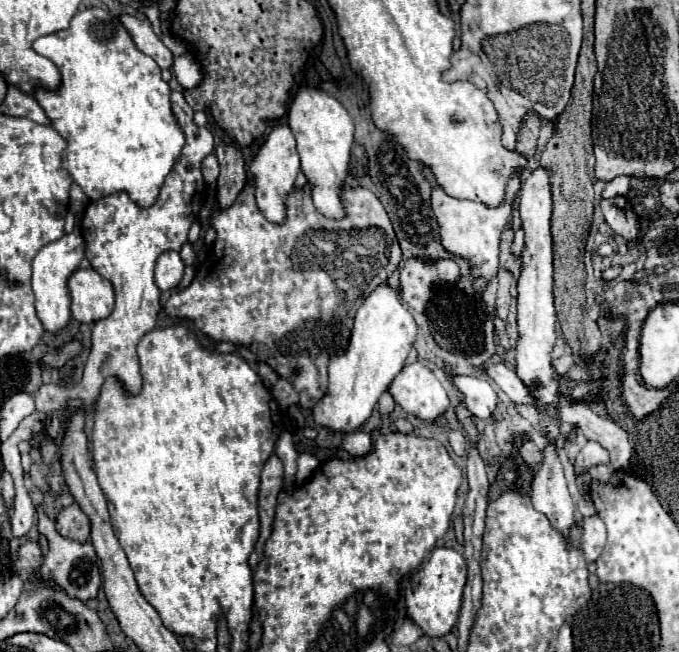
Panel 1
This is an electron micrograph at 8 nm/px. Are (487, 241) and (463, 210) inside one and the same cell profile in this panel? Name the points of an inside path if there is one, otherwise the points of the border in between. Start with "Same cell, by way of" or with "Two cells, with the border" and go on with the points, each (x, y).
Same cell, by way of (479, 227)

